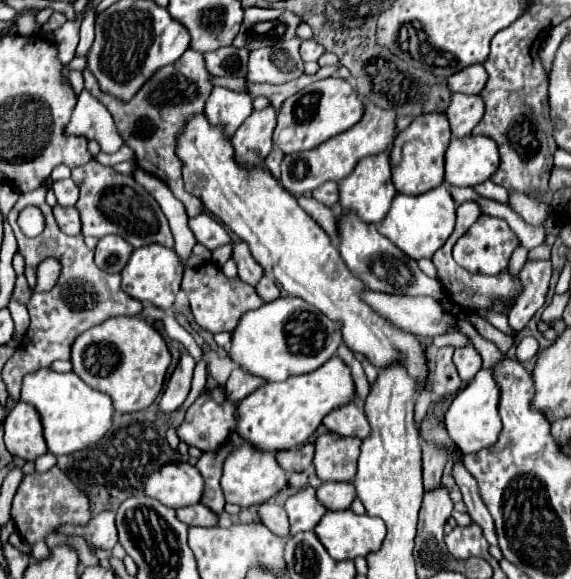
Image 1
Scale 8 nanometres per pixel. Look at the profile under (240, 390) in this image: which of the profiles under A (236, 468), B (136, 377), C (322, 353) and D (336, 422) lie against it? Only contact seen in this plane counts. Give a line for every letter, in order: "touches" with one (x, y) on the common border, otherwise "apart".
A: apart
B: apart
C: touches (250, 373)
D: apart

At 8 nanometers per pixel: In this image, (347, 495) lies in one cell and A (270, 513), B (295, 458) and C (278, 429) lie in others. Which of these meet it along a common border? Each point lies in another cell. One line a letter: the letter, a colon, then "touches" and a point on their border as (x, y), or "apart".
A: apart
B: apart
C: apart

